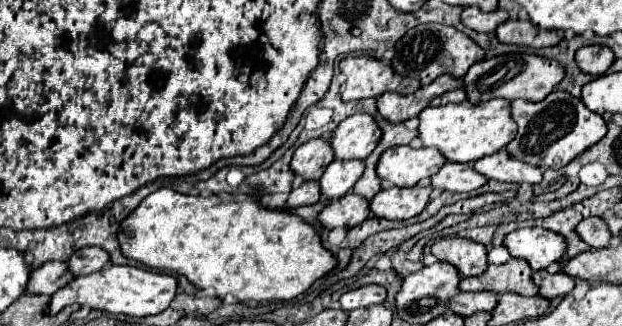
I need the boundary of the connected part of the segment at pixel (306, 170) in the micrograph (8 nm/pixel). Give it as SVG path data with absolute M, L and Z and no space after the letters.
M316 137L302 143L292 157L292 171L302 175L304 179L318 179L324 167L334 161L334 151L330 147L330 139Z

